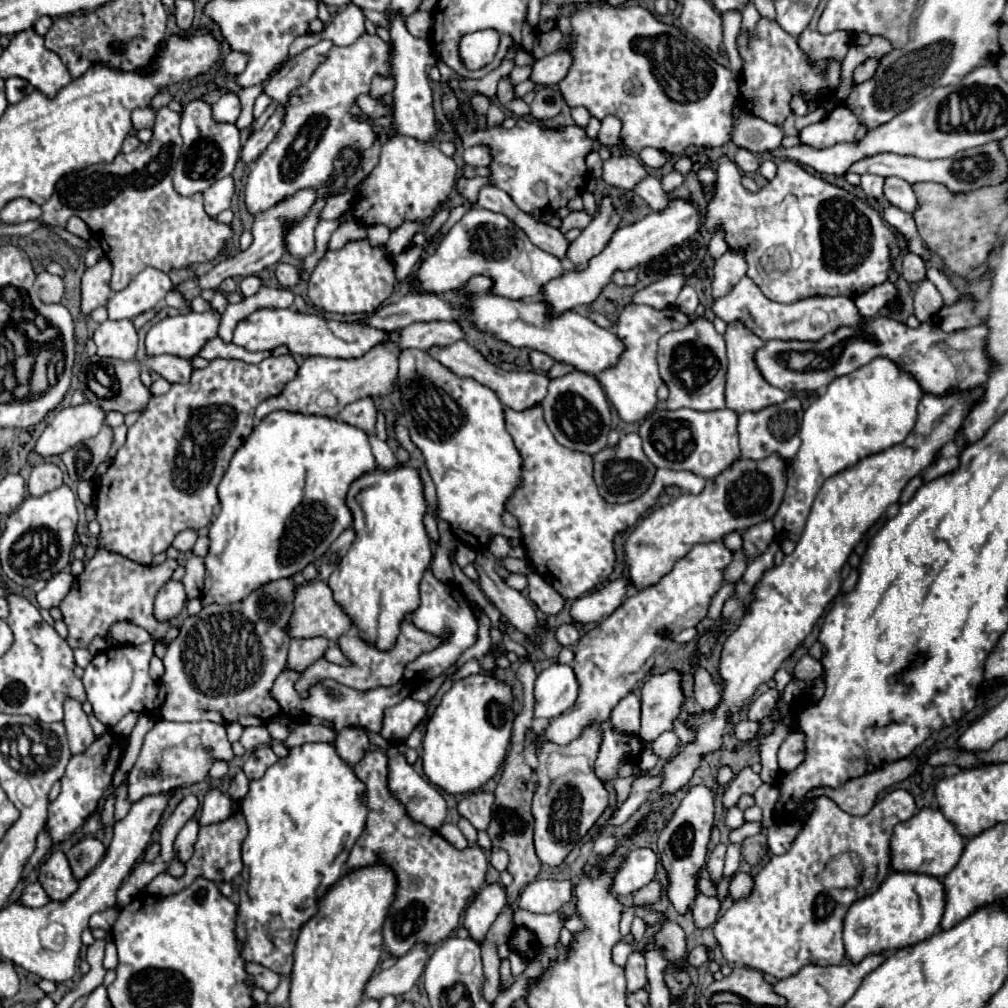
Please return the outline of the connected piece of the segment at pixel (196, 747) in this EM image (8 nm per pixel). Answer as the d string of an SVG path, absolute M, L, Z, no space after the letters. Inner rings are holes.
M159 720L145 734L139 758L129 772L129 800L135 802L147 794L161 794L179 786L193 786L209 774L209 768L217 758L227 762L233 758L223 724Z

